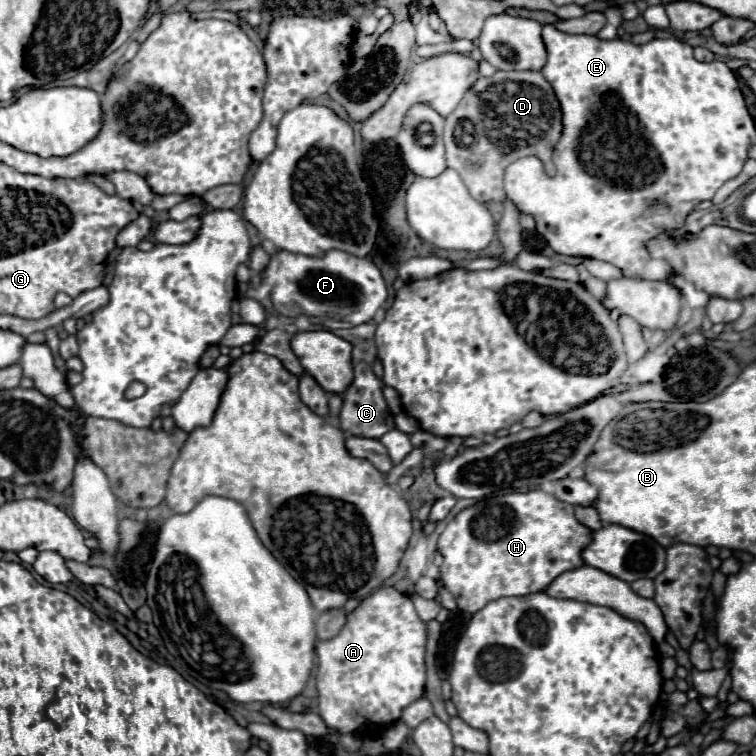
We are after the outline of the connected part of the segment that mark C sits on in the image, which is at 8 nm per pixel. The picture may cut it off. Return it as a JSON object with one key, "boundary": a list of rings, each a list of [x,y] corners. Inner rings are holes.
{"boundary":[[[367,362],[355,364],[355,378],[343,394],[343,408],[339,414],[339,422],[341,430],[347,436],[363,436],[363,438],[381,438],[383,434],[395,428],[393,414],[389,412],[387,402],[383,398],[383,382],[375,376],[375,372]]]}

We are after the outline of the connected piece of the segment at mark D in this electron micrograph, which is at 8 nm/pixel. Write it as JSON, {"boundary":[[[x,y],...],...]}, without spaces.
{"boundary":[[[511,70],[493,78],[479,78],[475,88],[469,88],[459,102],[459,106],[445,118],[445,130],[443,130],[443,142],[445,142],[445,158],[447,166],[457,170],[463,178],[467,190],[471,196],[479,202],[503,202],[505,190],[503,190],[503,174],[505,168],[523,156],[537,156],[545,164],[551,162],[553,146],[557,144],[561,130],[563,130],[563,114],[559,100],[551,88],[551,84],[545,80],[545,76],[537,70]]]}

